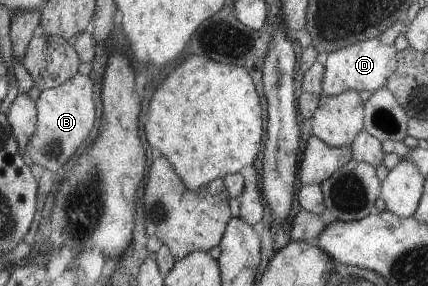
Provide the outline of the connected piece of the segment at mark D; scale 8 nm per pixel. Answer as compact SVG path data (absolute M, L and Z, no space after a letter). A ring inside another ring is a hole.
M378 37L328 53L322 75L321 94L333 97L349 90L360 92L367 89L373 93L383 89L389 77L398 69L397 59L395 46L381 43Z

